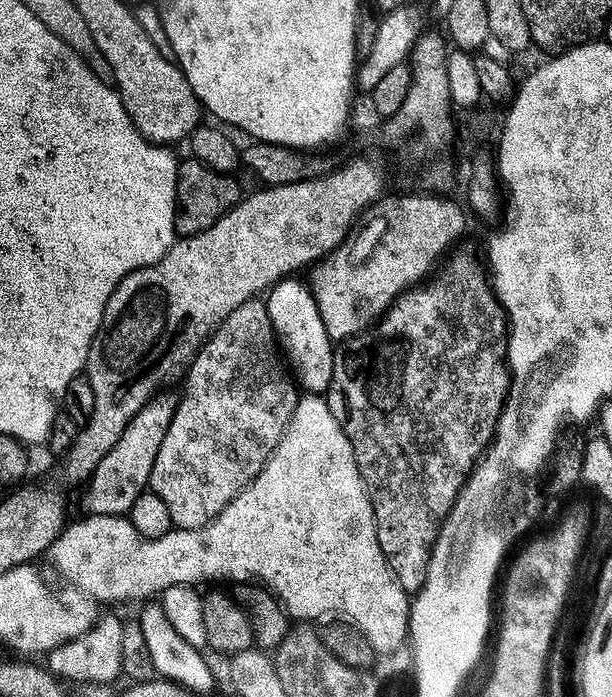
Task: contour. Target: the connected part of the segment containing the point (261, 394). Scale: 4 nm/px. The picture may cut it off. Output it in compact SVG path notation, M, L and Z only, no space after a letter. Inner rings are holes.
M260 298L250 299L242 306L238 306L238 310L232 310L201 345L185 373L184 380L187 381L187 384L184 394L183 396L181 394L177 401L175 414L171 419L170 426L167 427L166 435L162 438L162 444L158 448L158 455L154 460L154 467L149 480L149 489L158 494L162 502L166 504L167 510L170 511L173 527L200 529L202 526L208 525L236 497L236 493L240 492L264 468L265 462L272 455L273 450L276 449L281 435L284 433L284 427L292 416L293 410L296 409L300 397L293 377L290 374L288 376L285 369L287 370L287 367L275 338L267 303Z

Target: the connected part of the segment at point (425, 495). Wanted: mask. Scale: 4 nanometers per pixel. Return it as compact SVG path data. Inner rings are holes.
M453 251L439 265L438 271L427 282L401 292L399 298L387 308L384 315L368 331L360 332L349 340L341 340L335 345L332 354L332 381L326 393L330 410L344 427L346 438L354 450L360 476L368 476L368 483L364 488L368 491L372 509L376 515L376 533L378 542L382 546L382 554L387 558L388 565L396 575L402 590L409 594L415 594L426 578L428 555L432 553L436 532L440 529L440 524L446 518L448 511L451 510L452 503L455 502L460 487L467 480L473 464L480 459L482 449L489 443L496 417L504 407L504 401L510 391L510 373L506 367L506 314L500 307L495 293L490 291L489 285L488 288L484 285L486 272L481 261L479 264L468 252L455 252Z

